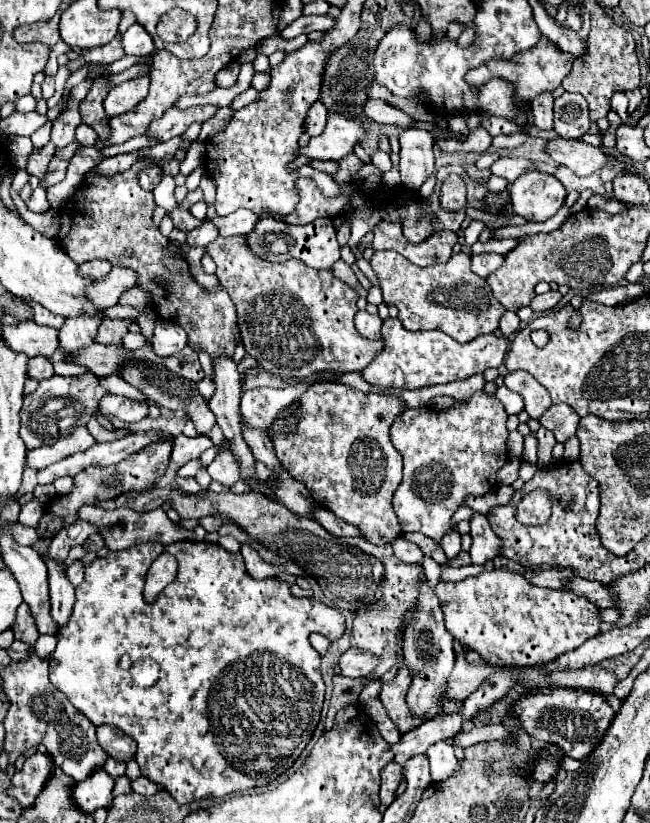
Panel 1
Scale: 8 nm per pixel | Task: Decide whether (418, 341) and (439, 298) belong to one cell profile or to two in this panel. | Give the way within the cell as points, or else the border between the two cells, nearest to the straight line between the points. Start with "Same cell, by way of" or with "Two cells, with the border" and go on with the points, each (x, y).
Two cells, with the border (398, 318), (407, 330), (441, 330), (441, 332), (444, 332), (447, 336), (461, 344), (466, 344), (475, 338), (481, 337), (483, 334), (494, 333)

